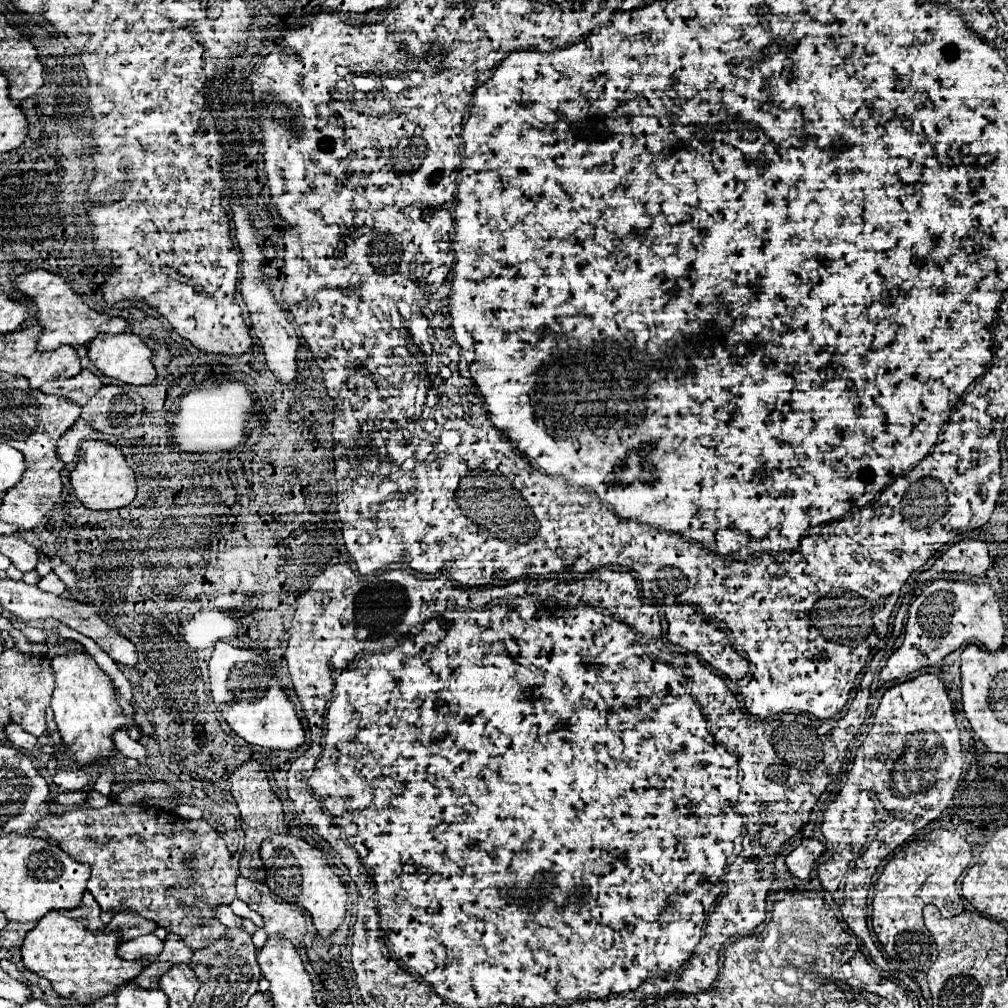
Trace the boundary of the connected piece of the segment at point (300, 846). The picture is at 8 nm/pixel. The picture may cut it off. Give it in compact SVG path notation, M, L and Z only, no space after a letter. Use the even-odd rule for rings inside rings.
M274 835L262 843L260 855L266 865L266 885L270 891L288 903L296 903L298 907L306 909L316 927L316 937L328 939L334 931L340 929L346 917L348 895L346 887L340 883L338 875L332 871L320 849L292 835Z

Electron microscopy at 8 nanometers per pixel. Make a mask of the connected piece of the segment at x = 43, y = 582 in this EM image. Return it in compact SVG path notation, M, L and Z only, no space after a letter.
M50 573L50 575L44 577L44 579L40 579L40 581L38 581L38 587L40 587L42 591L50 591L50 593L56 593L56 595L62 595L62 593L66 591L64 583L62 583L54 573Z

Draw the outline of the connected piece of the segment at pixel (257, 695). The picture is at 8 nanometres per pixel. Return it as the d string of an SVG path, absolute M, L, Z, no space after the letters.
M218 641L210 657L210 693L214 705L220 707L220 721L228 723L230 729L250 745L266 749L294 749L304 743L306 735L300 719L296 717L294 705L278 685L278 679L266 661L254 651L236 649L230 643Z

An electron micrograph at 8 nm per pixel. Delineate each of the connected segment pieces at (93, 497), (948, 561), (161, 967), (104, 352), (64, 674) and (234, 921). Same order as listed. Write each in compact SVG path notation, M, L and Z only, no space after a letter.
M84 441L78 451L78 463L70 473L70 485L78 501L90 511L110 511L120 509L132 503L136 495L136 477L134 471L126 465L120 449L104 441Z
M964 539L960 543L954 543L948 551L944 551L934 563L934 569L942 572L926 570L920 572L917 579L921 582L925 579L949 579L981 584L978 583L978 575L982 575L988 567L990 555L986 543L980 539Z
M154 961L154 963L150 963L146 969L142 969L142 973L134 979L134 983L136 983L140 989L158 989L160 977L162 977L170 967L172 967L170 963Z
M100 333L88 345L88 359L96 365L96 369L102 375L114 377L126 385L150 385L156 379L156 369L150 363L150 355L152 351L146 347L146 343L138 335L132 335L132 333L120 333L120 335Z
M70 653L68 657L54 657L56 689L52 695L52 711L58 731L62 735L64 753L78 765L92 765L94 761L108 761L116 755L114 731L124 729L124 713L116 703L114 685L110 677L94 663L88 653Z
M220 905L220 907L222 907L222 909L216 909L220 923L224 923L228 929L230 929L230 927L242 927L242 919L236 917L230 907L226 907L226 905Z

